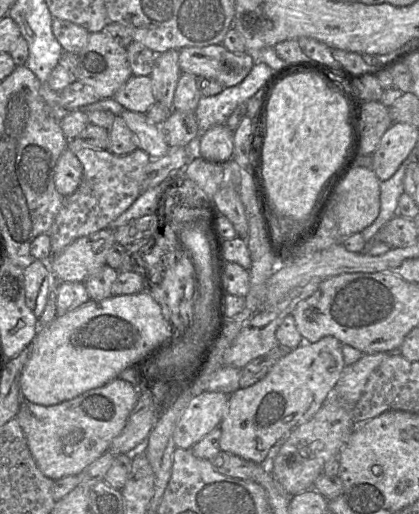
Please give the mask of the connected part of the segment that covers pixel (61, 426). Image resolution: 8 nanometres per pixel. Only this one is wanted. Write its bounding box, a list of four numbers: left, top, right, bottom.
[16,378,137,480]

